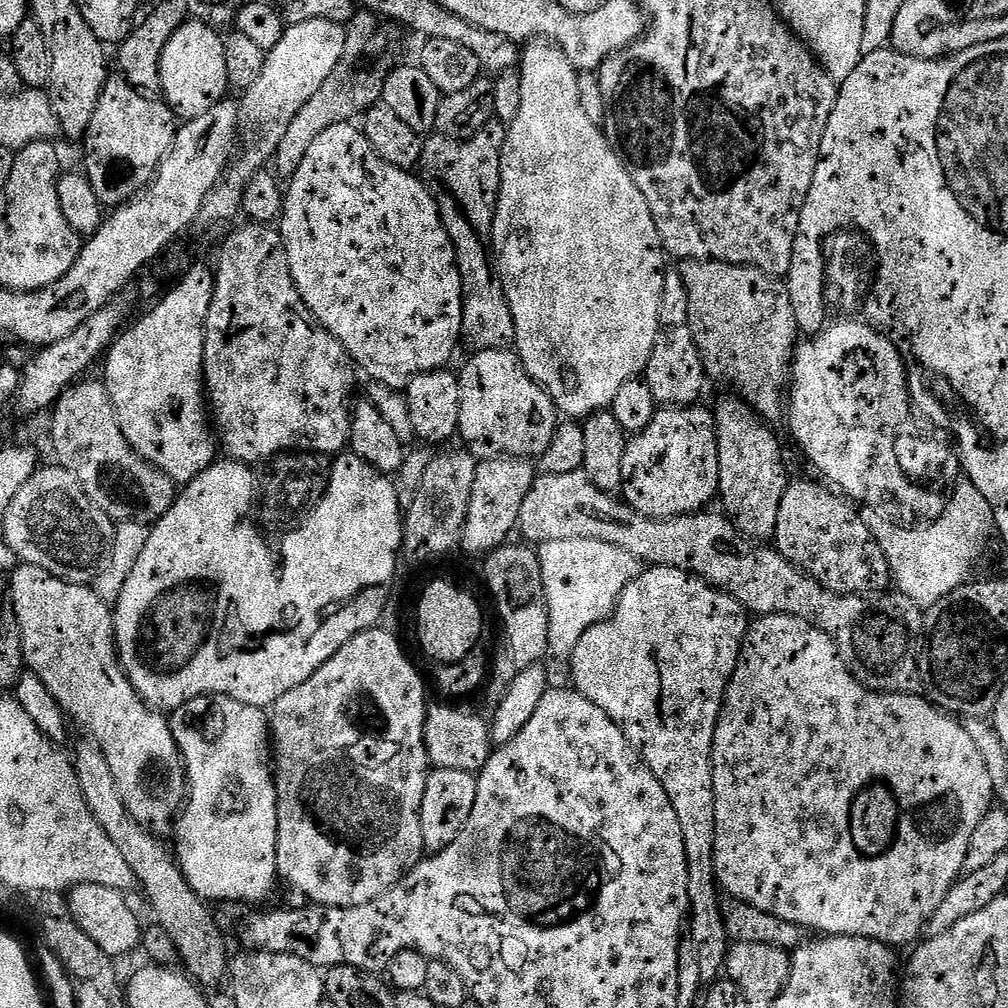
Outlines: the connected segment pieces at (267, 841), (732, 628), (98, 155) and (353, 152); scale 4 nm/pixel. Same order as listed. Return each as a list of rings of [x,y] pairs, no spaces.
[[[194,696],[171,709],[170,723],[186,773],[186,807],[175,825],[176,852],[174,848],[185,882],[208,902],[262,899],[272,886],[272,878],[274,880],[278,874],[276,782],[270,763],[270,720],[265,709],[246,706],[225,696]]]
[[[652,566],[644,570],[641,576],[634,577],[628,585],[623,585],[620,588],[620,599],[616,601],[611,617],[584,632],[580,636],[578,646],[572,651],[570,657],[572,680],[576,683],[573,684],[575,691],[585,696],[590,702],[594,702],[594,706],[601,708],[621,728],[625,730],[637,728],[638,731],[644,732],[644,749],[641,747],[638,755],[644,761],[646,767],[656,775],[662,787],[664,787],[670,800],[670,806],[673,807],[673,812],[678,818],[678,826],[680,827],[682,842],[686,850],[686,862],[688,863],[688,908],[690,913],[692,912],[692,917],[688,920],[688,933],[685,936],[683,933],[682,939],[678,944],[678,955],[674,960],[674,979],[678,985],[678,1000],[679,1003],[682,1002],[684,1004],[690,1003],[696,995],[699,997],[705,991],[706,986],[711,985],[721,975],[728,959],[730,941],[724,929],[722,899],[720,900],[721,893],[718,891],[714,858],[712,857],[714,838],[716,837],[716,823],[714,822],[714,810],[712,809],[712,738],[716,729],[716,719],[720,716],[720,705],[723,701],[724,690],[738,659],[744,635],[748,632],[749,623],[750,616],[745,608],[733,596],[729,596],[727,592],[719,587],[709,586],[700,578],[690,578],[689,573],[677,568],[657,568]]]
[[[123,78],[109,79],[100,96],[98,110],[84,135],[84,168],[94,194],[105,209],[115,210],[140,195],[153,178],[172,144],[178,117],[172,109],[141,94]]]
[[[355,123],[332,124],[330,130],[322,130],[322,134],[314,138],[300,164],[291,169],[292,181],[283,189],[282,207],[278,217],[280,240],[284,243],[284,256],[288,259],[288,272],[296,283],[296,292],[300,295],[301,302],[312,311],[311,319],[356,359],[357,366],[366,375],[373,376],[378,383],[389,384],[392,388],[398,387],[399,384],[400,387],[407,385],[413,376],[423,372],[435,372],[447,365],[444,363],[451,358],[452,351],[458,348],[460,315],[464,312],[465,302],[465,297],[462,294],[460,296],[461,272],[457,268],[454,252],[450,247],[450,236],[444,233],[440,212],[436,209],[431,194],[424,189],[425,181],[415,180],[412,175],[411,171],[384,163]]]

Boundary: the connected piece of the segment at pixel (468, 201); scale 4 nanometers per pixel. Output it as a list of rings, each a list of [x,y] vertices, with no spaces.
[[[496,122],[485,124],[479,132],[475,132],[467,140],[447,140],[442,135],[433,135],[428,138],[433,140],[423,141],[419,167],[424,168],[423,175],[429,181],[437,180],[464,207],[466,215],[490,218],[496,212],[496,199],[500,193],[500,150],[504,146],[505,135],[505,129]]]

